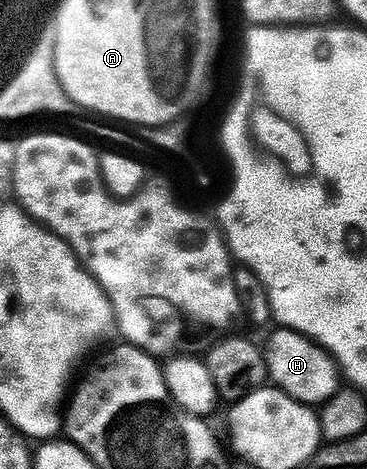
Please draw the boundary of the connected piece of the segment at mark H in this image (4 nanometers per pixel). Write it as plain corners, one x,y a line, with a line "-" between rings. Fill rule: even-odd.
275,329
265,346
265,356
270,382
301,403
322,405
341,390
339,364
318,343
301,333

